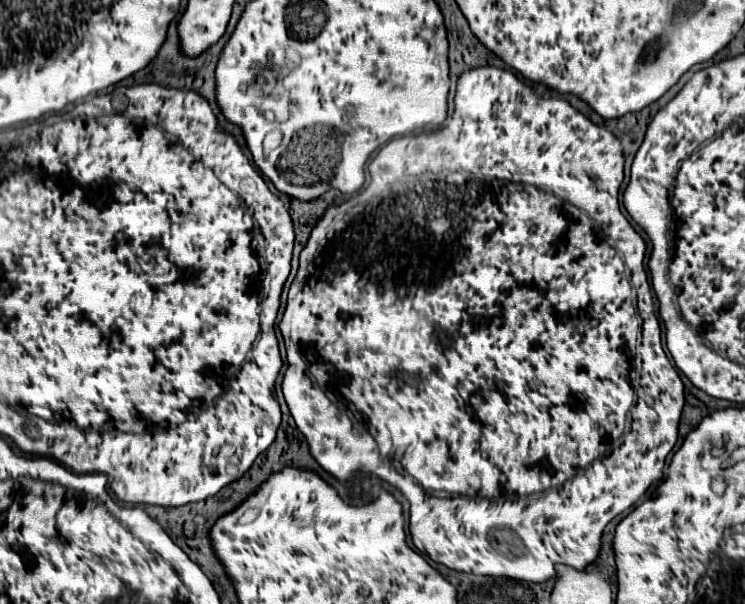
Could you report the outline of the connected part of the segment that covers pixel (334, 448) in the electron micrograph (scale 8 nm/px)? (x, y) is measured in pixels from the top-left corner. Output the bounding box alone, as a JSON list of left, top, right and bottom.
[282,67,684,583]

